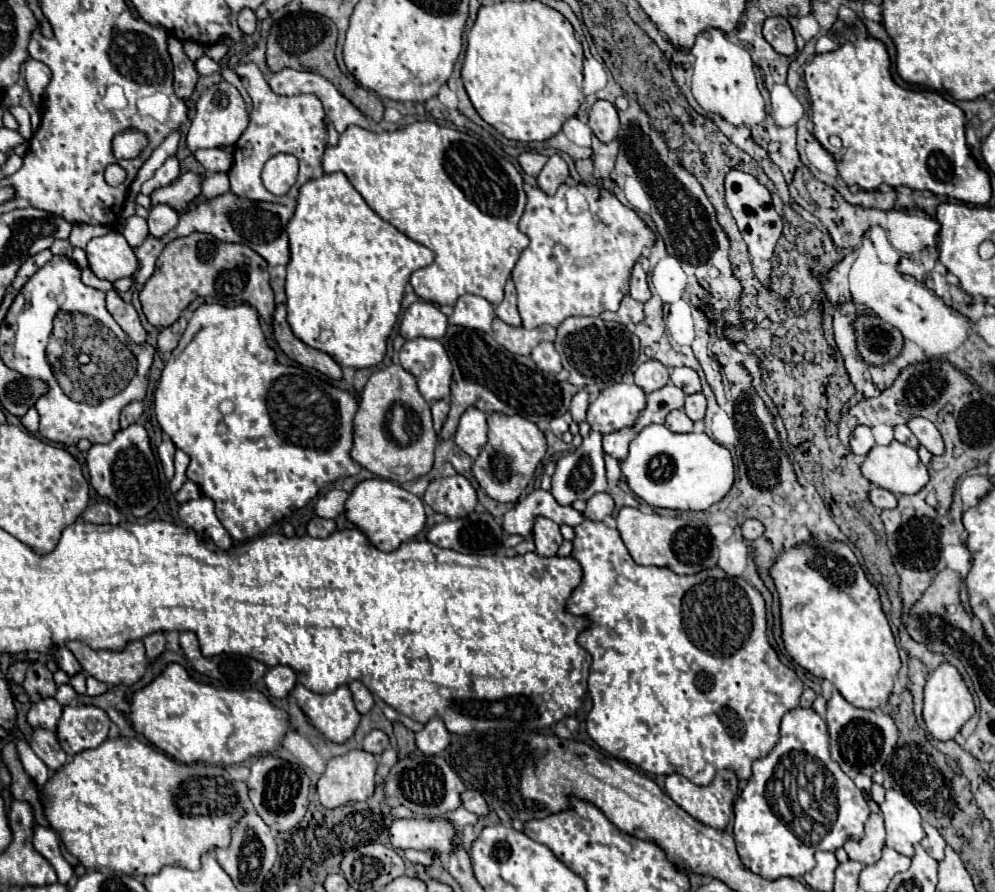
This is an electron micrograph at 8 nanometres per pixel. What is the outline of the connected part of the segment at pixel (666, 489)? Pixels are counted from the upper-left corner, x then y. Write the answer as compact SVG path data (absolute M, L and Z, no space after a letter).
M651 424L635 436L635 440L629 446L629 456L621 464L621 472L623 472L629 488L639 498L643 498L651 506L669 508L669 510L709 510L713 504L717 504L731 490L733 478L735 478L733 460L731 460L731 454L725 446L711 440L705 432L677 434L661 424Z

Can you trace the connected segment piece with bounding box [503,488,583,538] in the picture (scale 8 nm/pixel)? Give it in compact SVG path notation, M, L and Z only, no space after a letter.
M535 490L527 498L521 498L515 508L511 508L503 518L503 530L507 534L519 534L527 538L531 534L533 520L537 516L547 516L557 524L569 524L571 527L583 522L583 514L571 506L561 506L555 502L553 494L547 490Z

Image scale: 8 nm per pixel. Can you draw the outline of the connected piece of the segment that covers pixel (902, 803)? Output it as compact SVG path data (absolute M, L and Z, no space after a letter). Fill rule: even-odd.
M887 790L885 802L881 804L881 814L885 818L885 844L899 854L913 856L913 844L921 842L923 828L919 810L913 802L899 790Z

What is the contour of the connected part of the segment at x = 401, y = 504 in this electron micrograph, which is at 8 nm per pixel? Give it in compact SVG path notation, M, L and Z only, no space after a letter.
M383 478L359 482L345 502L345 516L351 524L355 524L369 538L371 546L383 552L395 550L401 542L419 534L425 526L423 500Z

